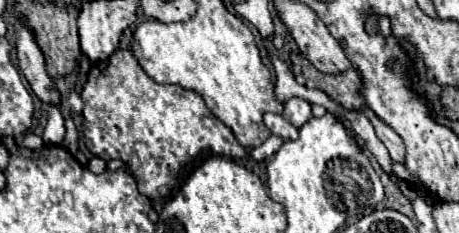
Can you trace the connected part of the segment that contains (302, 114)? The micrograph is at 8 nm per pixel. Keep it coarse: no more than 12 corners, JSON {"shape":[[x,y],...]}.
{"shape":[[304,99],[284,103],[282,117],[300,129],[308,119],[310,103]]}

